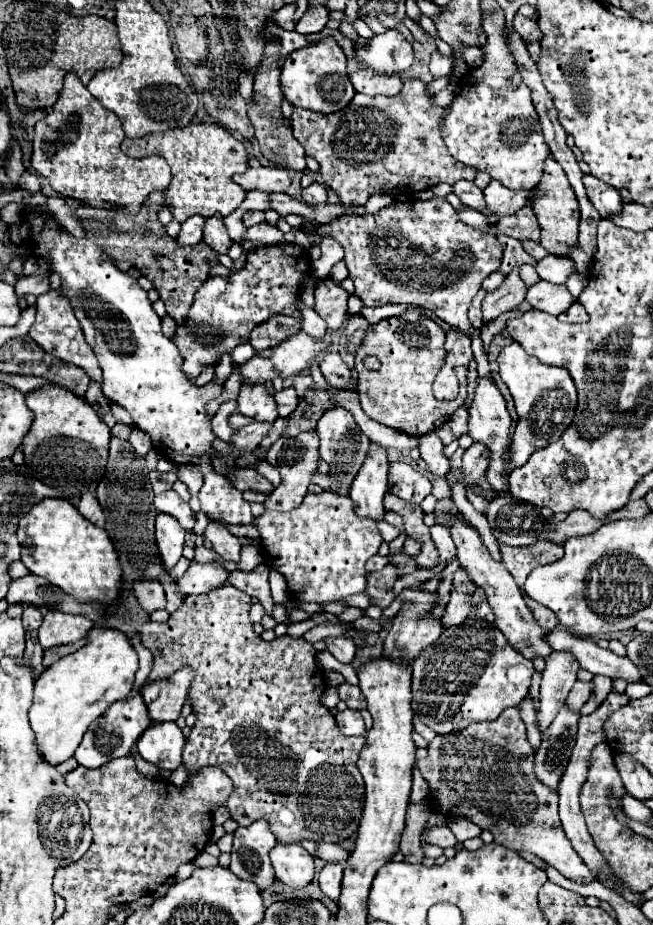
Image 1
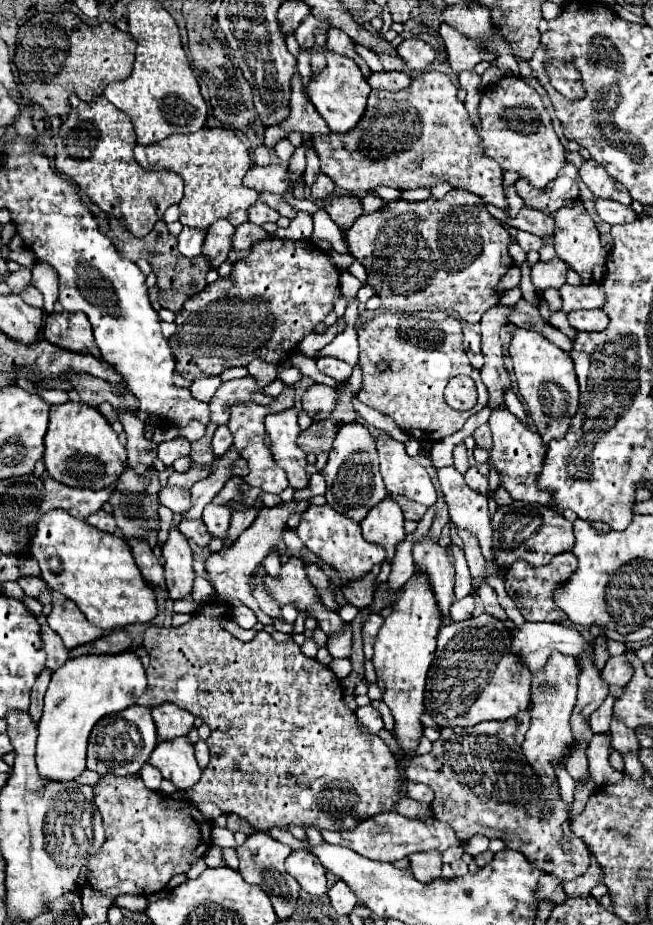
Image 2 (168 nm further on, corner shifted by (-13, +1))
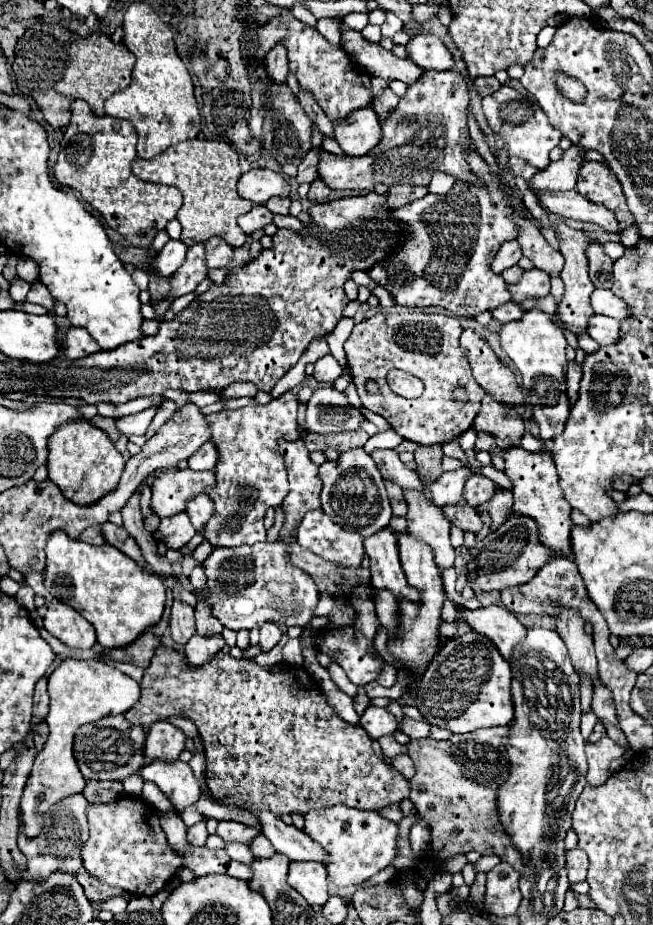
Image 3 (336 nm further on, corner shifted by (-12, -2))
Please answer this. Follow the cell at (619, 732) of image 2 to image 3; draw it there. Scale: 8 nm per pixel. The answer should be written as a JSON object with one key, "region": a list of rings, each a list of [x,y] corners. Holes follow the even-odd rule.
{"region":[[[596,681],[596,685],[594,685],[592,709],[594,709],[594,713],[596,713],[598,719],[608,719],[610,723],[616,723],[616,711],[614,711],[612,691],[602,681]]]}

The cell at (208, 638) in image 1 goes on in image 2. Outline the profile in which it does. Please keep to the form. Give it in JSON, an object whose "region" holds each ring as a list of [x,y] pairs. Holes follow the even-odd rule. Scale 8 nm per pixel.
{"region":[[[211,600],[211,602],[203,604],[201,610],[197,614],[193,614],[193,618],[187,624],[171,626],[171,628],[149,626],[145,630],[143,646],[147,648],[149,656],[151,656],[151,666],[147,668],[147,680],[149,680],[147,690],[137,700],[137,704],[153,708],[153,706],[159,706],[163,702],[173,702],[179,708],[185,708],[191,714],[199,716],[211,728],[211,736],[207,738],[211,760],[209,760],[207,768],[201,772],[199,782],[185,790],[187,798],[197,802],[197,804],[199,802],[213,802],[213,804],[217,804],[221,808],[223,814],[237,814],[239,818],[247,820],[255,830],[263,830],[263,832],[271,830],[271,828],[287,830],[289,824],[297,824],[301,828],[315,826],[319,830],[335,830],[335,832],[353,830],[353,826],[357,826],[357,822],[363,822],[365,818],[371,818],[373,814],[381,814],[385,810],[393,810],[395,802],[401,796],[401,774],[397,770],[397,762],[395,762],[389,746],[379,736],[363,734],[359,730],[355,714],[349,708],[345,708],[345,704],[343,704],[341,682],[331,672],[331,668],[321,664],[317,658],[305,656],[295,642],[275,642],[271,638],[271,634],[267,634],[265,630],[259,630],[251,642],[243,642],[243,640],[235,638],[231,632],[227,632],[221,626],[221,620],[225,618],[225,614],[227,614],[227,606]]]}

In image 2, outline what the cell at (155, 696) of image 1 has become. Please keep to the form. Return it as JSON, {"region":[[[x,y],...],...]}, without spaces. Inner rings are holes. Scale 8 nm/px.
{"region":[[[169,702],[155,706],[151,710],[151,714],[153,714],[155,726],[157,726],[157,738],[161,742],[177,738],[177,736],[185,736],[193,728],[193,722],[195,722],[193,714],[177,708],[175,704],[169,704]]]}

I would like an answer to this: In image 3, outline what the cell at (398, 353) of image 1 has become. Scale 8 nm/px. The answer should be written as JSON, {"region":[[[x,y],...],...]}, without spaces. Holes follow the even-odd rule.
{"region":[[[420,311],[394,315],[378,313],[354,325],[352,335],[344,343],[344,351],[362,407],[382,415],[402,439],[414,441],[418,445],[442,445],[460,437],[472,425],[476,413],[480,411],[480,399],[484,395],[484,391],[472,377],[468,359],[460,351],[460,333],[462,323],[458,317]],[[394,367],[412,373],[424,383],[424,393],[418,399],[410,401],[390,391],[386,373]],[[368,381],[374,381],[378,385],[378,391],[374,395],[370,395],[366,389]],[[456,387],[464,387],[468,393],[468,403],[464,407],[458,407],[454,403]]]}

